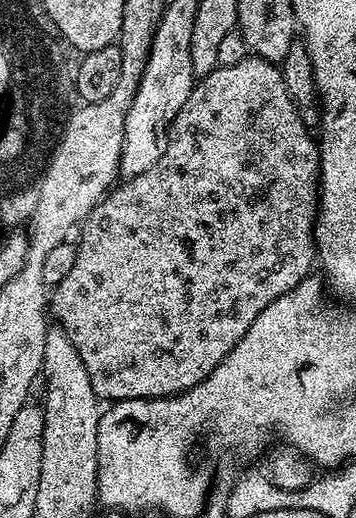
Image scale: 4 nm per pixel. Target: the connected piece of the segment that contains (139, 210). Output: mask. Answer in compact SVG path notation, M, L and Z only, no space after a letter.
M248 54L233 66L214 68L208 76L202 77L192 88L185 106L171 123L167 135L165 154L157 158L149 170L122 181L123 185L112 187L99 204L83 221L78 229L77 262L73 270L57 285L49 296L49 312L57 319L58 327L69 334L85 370L89 370L89 382L99 395L100 401L145 400L153 396L175 396L189 390L203 381L241 342L245 330L253 326L253 318L269 306L281 294L297 287L306 276L312 275L317 264L315 247L315 226L317 223L317 181L319 178L319 150L314 135L307 133L307 124L287 89L284 69L277 64L262 60L260 56Z

